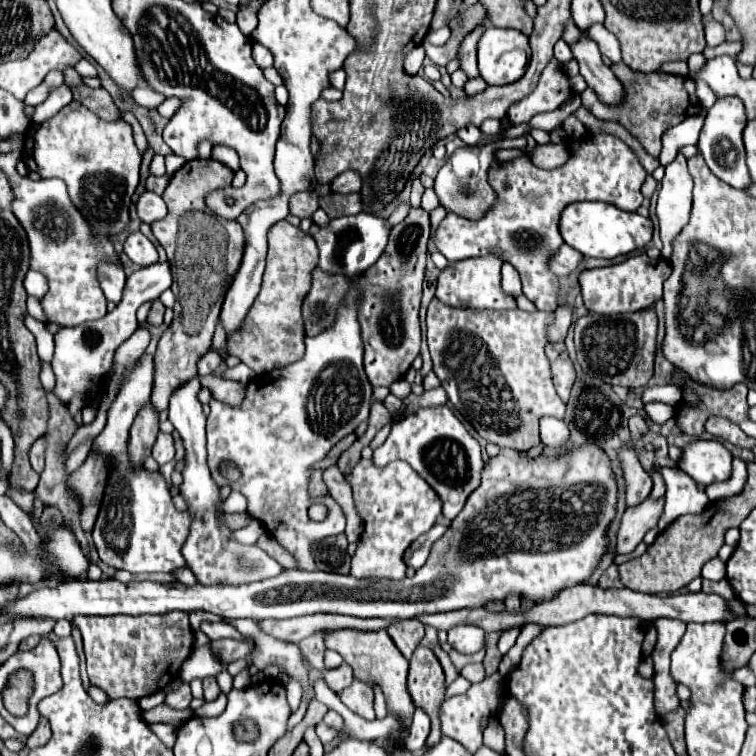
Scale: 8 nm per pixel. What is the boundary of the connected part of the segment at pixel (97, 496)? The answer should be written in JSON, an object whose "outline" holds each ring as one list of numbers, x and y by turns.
{"outline":[[88,455,84,465,68,477,68,489,80,501,80,523,86,533,92,531,100,509,100,501,108,477,106,463,108,461,104,457]]}

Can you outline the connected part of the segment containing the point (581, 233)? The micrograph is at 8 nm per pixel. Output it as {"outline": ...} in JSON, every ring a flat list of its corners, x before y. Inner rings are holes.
{"outline":[[574,203,562,211,560,233,564,241,580,251,584,257,602,257,614,259,618,255,628,255,636,249,642,249,652,239,652,221,638,213,622,211,610,203]]}

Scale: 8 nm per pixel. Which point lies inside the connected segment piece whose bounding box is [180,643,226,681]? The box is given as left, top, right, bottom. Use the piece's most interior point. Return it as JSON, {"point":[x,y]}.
{"point":[202,663]}

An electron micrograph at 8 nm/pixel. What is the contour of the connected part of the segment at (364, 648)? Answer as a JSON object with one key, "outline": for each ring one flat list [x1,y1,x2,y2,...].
{"outline":[[338,629,338,631,326,631,326,633,322,633,322,637,326,643,326,649,338,651,344,657,344,661,354,669,356,679,362,679,366,683,378,683,382,687,388,711,392,711,394,715,398,715,406,723,404,731,400,733,400,741,404,741,406,729,410,725,410,717,414,713,414,705,412,705,412,699,410,699,408,689,406,689,408,661,402,657,398,647,394,647,394,641,390,639,390,635,384,629,382,631]]}

